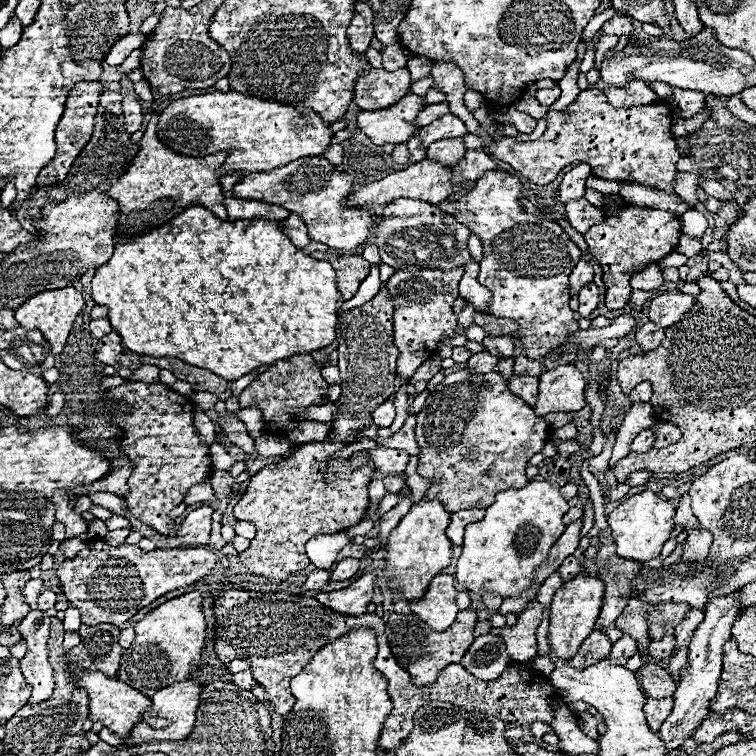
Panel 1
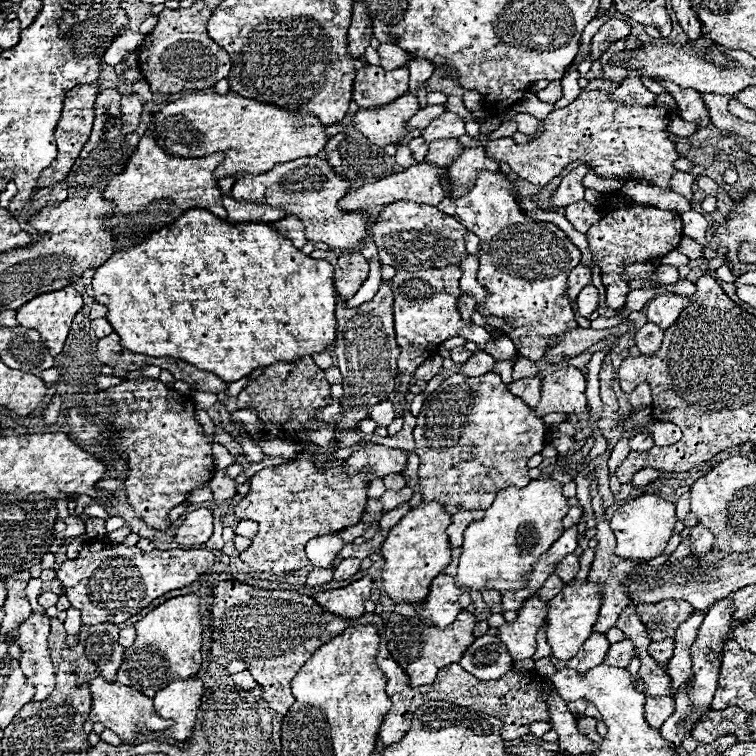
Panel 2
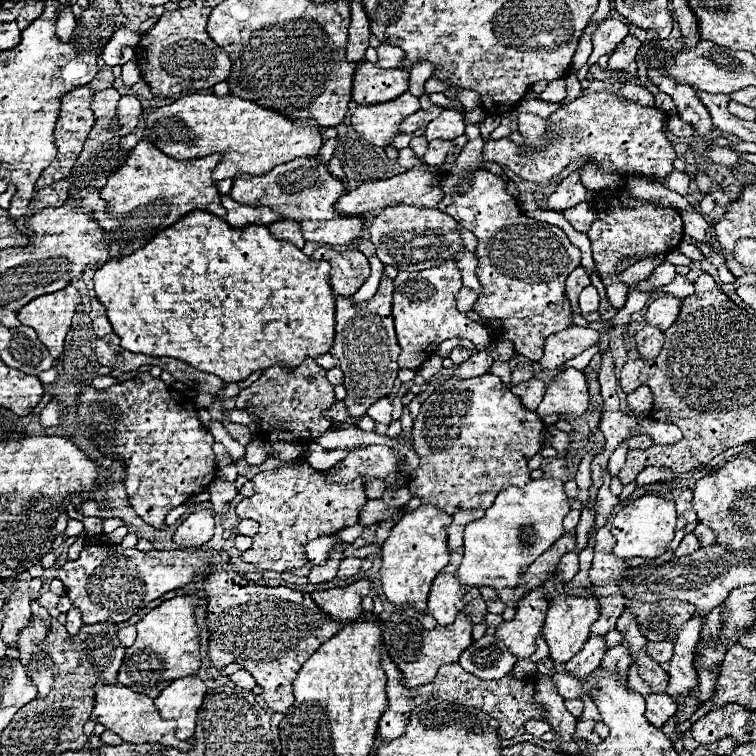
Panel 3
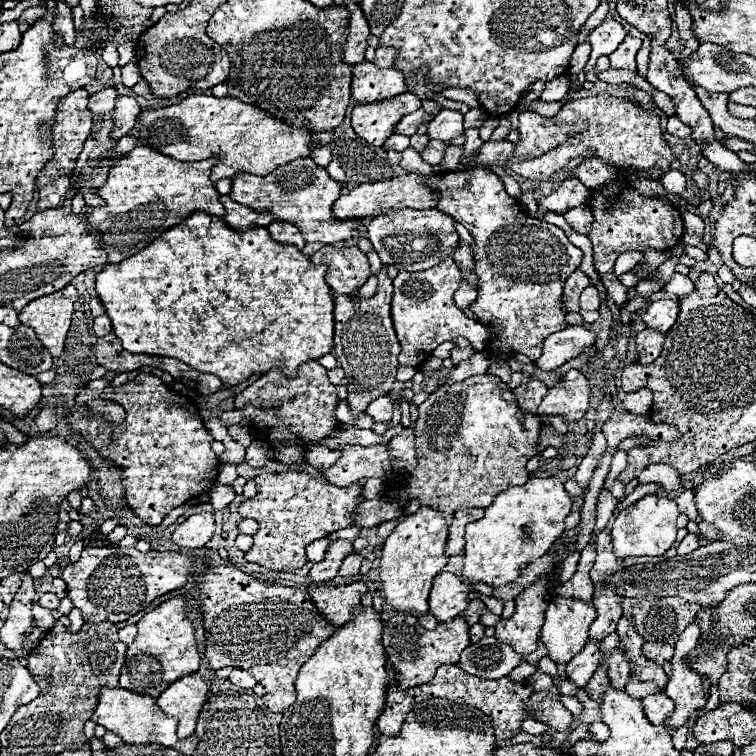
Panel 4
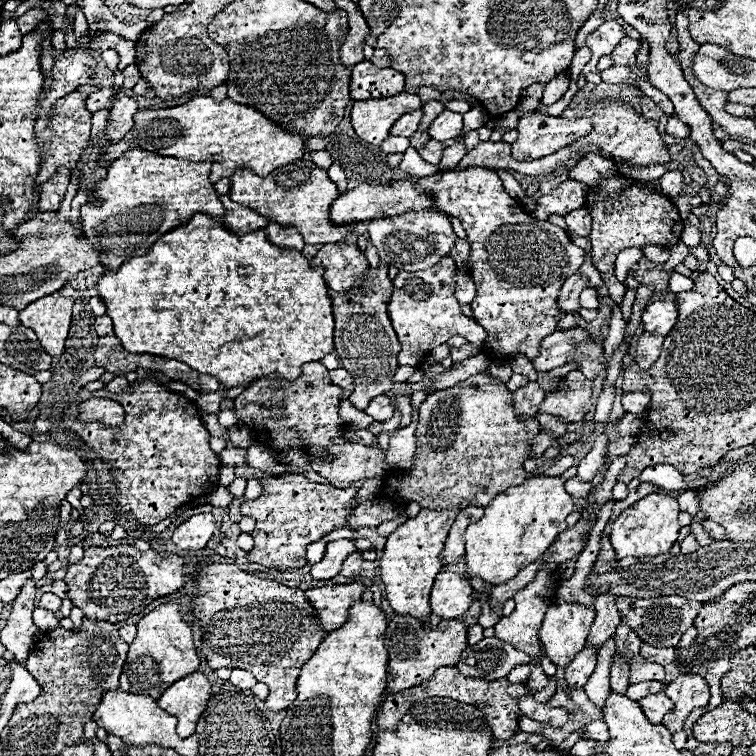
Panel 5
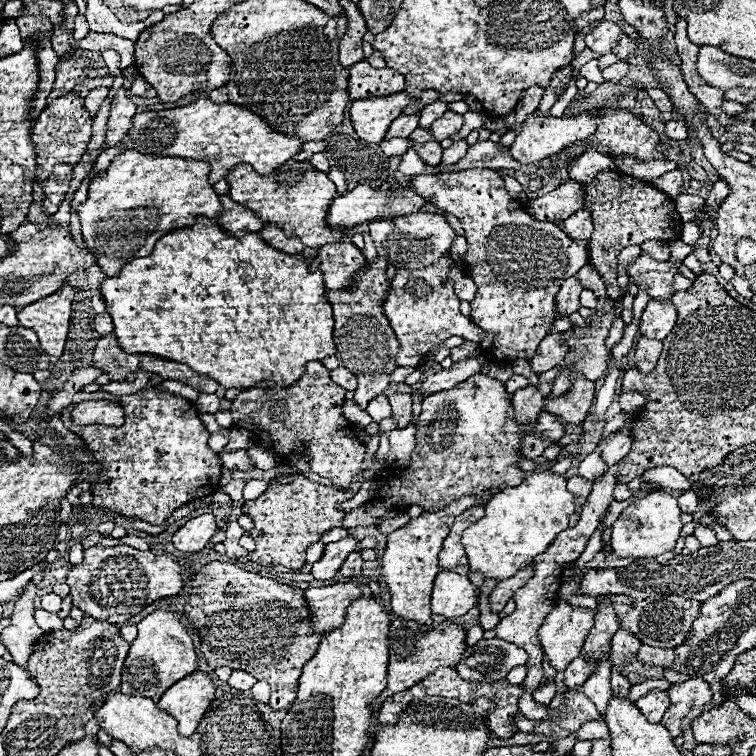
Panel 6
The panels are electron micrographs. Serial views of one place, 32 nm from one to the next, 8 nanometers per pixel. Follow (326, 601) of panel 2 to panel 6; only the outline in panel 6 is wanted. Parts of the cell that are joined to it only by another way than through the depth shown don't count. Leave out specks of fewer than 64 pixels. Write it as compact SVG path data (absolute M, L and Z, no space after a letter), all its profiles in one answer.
M338 582L330 586L312 586L304 590L304 602L310 610L310 624L314 634L322 634L344 622L344 612L352 600L360 596L354 582Z

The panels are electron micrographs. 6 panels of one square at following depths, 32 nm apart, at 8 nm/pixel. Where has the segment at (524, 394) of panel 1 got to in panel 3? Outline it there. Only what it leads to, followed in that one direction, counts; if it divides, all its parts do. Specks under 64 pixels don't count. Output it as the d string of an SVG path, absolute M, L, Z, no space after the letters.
M532 378L532 380L528 380L528 382L520 382L518 386L514 386L514 388L510 388L510 390L520 398L522 406L526 406L526 410L536 412L538 404L540 404L542 398L544 398L546 386L544 386L542 380Z

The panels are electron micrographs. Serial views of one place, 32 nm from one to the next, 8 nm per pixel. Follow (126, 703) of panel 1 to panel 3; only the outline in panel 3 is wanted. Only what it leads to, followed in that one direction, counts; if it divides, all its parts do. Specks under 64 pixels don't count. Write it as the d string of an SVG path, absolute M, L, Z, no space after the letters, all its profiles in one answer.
M96 684L96 704L92 710L90 720L96 724L106 726L106 730L116 732L124 742L128 744L146 744L146 742L158 742L164 746L174 746L176 750L190 752L194 748L194 738L188 740L178 740L174 736L176 732L176 720L166 720L158 714L158 708L154 706L154 698L132 692L126 686L106 686L106 684Z

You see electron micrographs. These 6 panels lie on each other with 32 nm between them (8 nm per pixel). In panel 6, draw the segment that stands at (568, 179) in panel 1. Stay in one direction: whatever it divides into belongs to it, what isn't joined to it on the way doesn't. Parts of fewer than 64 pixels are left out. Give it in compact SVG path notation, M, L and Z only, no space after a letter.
M570 180L558 186L556 190L536 200L530 200L528 214L540 222L560 222L570 218L570 214L574 214L576 210L580 210L582 204L582 184Z

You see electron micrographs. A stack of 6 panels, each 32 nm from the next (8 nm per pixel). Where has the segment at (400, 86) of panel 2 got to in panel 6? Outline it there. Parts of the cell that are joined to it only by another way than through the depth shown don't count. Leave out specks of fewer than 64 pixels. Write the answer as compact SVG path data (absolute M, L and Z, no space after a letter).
M356 62L354 66L350 66L350 78L348 78L350 100L396 94L402 92L402 86L404 78L394 70L372 68L368 62Z

